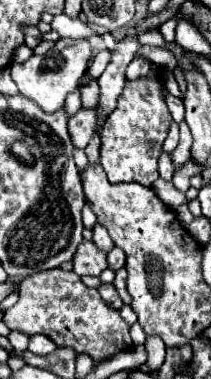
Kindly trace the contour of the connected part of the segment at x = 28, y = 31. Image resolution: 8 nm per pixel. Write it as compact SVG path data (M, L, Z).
M27 26L27 28L25 28L25 44L27 44L31 50L33 50L41 40L43 40L43 34L41 34L35 26Z

